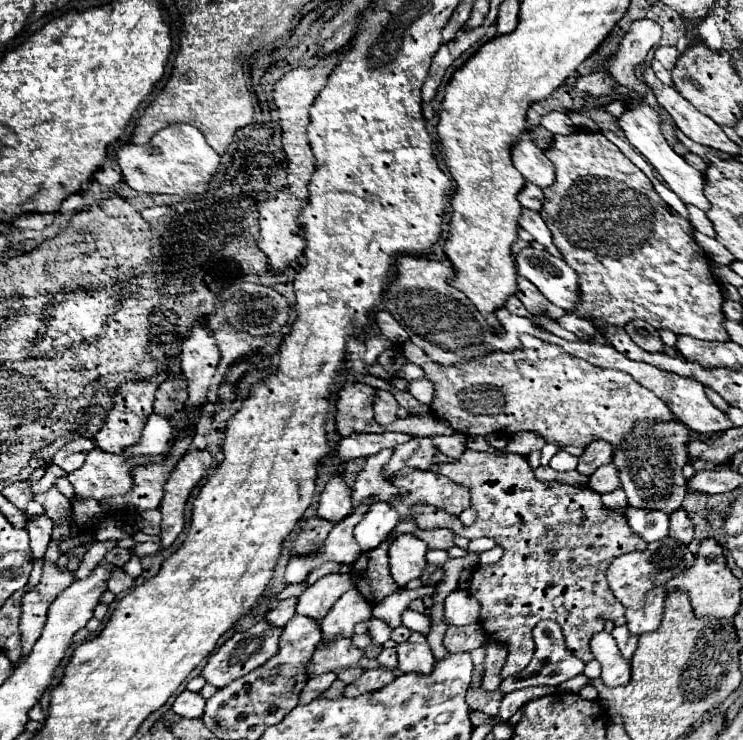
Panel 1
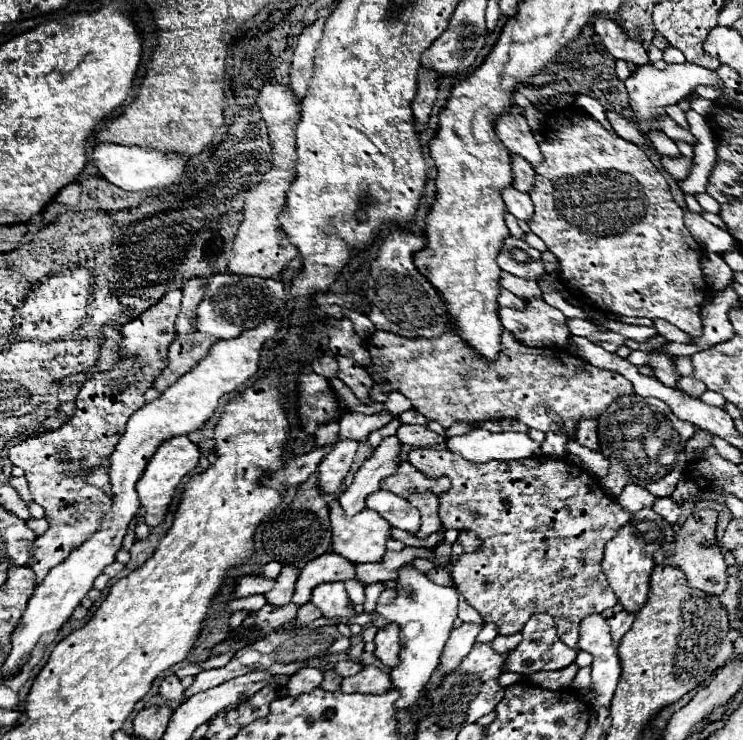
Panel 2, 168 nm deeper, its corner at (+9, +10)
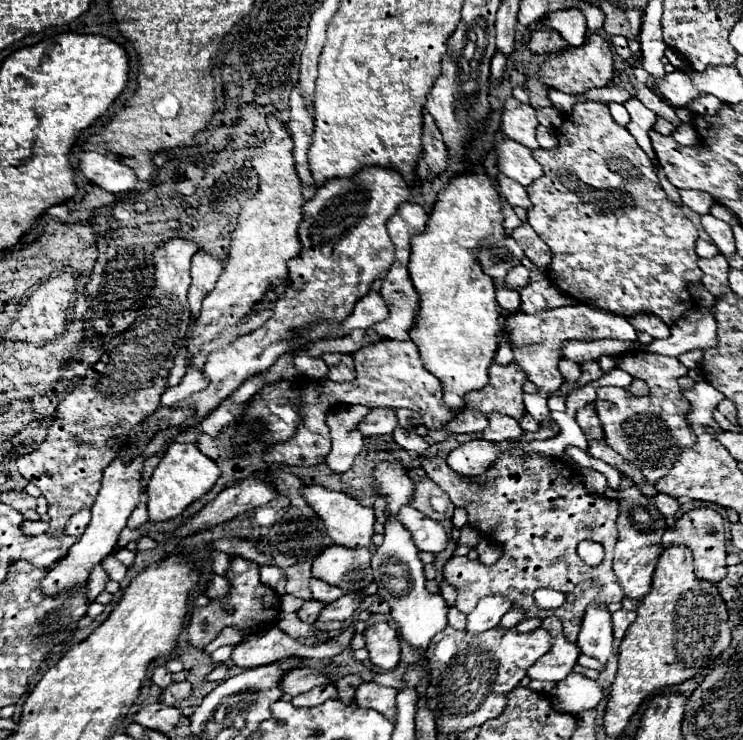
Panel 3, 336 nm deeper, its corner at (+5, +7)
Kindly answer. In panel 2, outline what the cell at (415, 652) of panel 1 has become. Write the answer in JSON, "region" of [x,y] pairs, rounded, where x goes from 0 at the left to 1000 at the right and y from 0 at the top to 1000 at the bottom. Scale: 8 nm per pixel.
{"region":[[[520,843],[517,849],[509,851],[503,868],[506,868],[503,886],[511,889],[517,900],[528,903],[533,897],[533,889],[538,886],[538,846]]]}

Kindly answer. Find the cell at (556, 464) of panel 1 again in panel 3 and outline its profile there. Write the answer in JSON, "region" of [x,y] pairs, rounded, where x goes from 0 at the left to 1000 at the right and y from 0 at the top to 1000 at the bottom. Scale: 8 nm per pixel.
{"region":[[[770,412],[770,415],[751,415],[751,418],[740,418],[738,423],[727,423],[727,428],[721,426],[711,426],[711,423],[686,423],[678,428],[678,436],[676,436],[676,450],[673,455],[678,461],[684,461],[692,472],[692,491],[697,491],[700,496],[705,496],[705,504],[711,504],[711,515],[716,515],[724,526],[727,526],[727,536],[724,534],[708,534],[705,536],[705,550],[708,555],[721,566],[727,569],[729,564],[740,561],[740,553],[735,547],[739,534],[746,531],[754,524],[754,520],[759,518],[759,509],[756,504],[751,501],[751,485],[756,482],[754,472],[756,472],[756,464],[759,461],[805,461],[805,458],[834,458],[834,461],[856,461],[856,445],[834,426],[826,426],[826,423],[818,423],[818,420],[810,420],[810,418],[802,418],[802,415],[794,415],[794,412]]]}

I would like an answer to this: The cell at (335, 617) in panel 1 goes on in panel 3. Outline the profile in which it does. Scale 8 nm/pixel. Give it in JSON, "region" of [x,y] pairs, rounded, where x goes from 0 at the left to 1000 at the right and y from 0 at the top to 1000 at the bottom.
{"region":[[[417,782],[417,796],[420,796],[423,809],[433,812],[433,815],[447,815],[463,804],[460,796],[452,796],[452,793],[431,785],[431,782]]]}

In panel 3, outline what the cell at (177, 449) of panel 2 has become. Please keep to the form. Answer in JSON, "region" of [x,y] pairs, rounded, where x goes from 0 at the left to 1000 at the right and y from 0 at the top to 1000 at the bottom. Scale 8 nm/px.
{"region":[[[231,599],[221,612],[218,623],[207,634],[207,642],[197,658],[199,696],[202,704],[223,704],[242,696],[258,677],[277,669],[296,645],[296,631],[269,612],[261,599]]]}

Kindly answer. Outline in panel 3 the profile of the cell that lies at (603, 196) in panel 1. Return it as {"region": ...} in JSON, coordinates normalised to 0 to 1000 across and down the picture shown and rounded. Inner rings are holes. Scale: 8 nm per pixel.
{"region":[[[802,136],[775,139],[770,155],[764,155],[748,177],[748,185],[751,199],[716,204],[719,215],[729,223],[732,236],[708,253],[716,272],[711,301],[743,339],[738,377],[786,412],[834,423],[840,428],[875,423],[888,428],[896,439],[907,439],[937,412],[923,391],[926,382],[942,380],[945,374],[934,339],[939,323],[937,307],[923,296],[918,282],[896,266],[872,209],[861,201],[848,177],[824,161],[818,142]],[[826,209],[840,212],[845,223],[840,231],[821,226]]]}

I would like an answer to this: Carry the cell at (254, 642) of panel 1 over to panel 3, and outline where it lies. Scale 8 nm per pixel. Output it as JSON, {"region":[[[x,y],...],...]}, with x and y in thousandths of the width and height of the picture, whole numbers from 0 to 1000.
{"region":[[[423,809],[409,812],[406,823],[401,826],[401,834],[404,834],[406,839],[412,839],[412,842],[423,842],[423,839],[428,836],[428,831],[431,831],[431,823],[436,823],[436,815],[423,812]]]}

